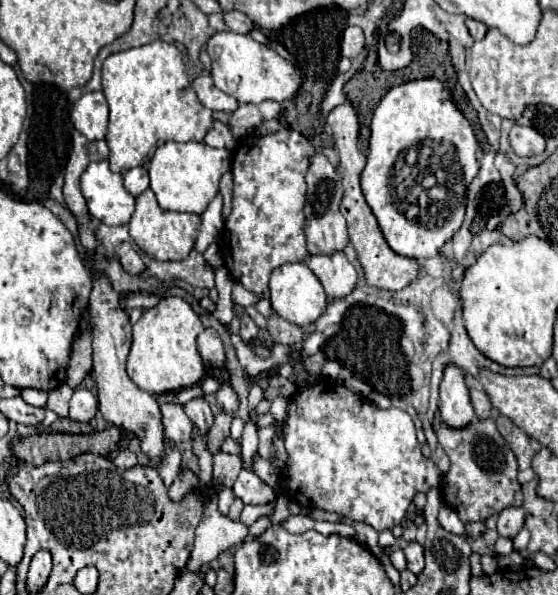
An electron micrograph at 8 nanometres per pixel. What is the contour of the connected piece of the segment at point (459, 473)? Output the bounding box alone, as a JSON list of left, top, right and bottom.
[436,419,522,523]

